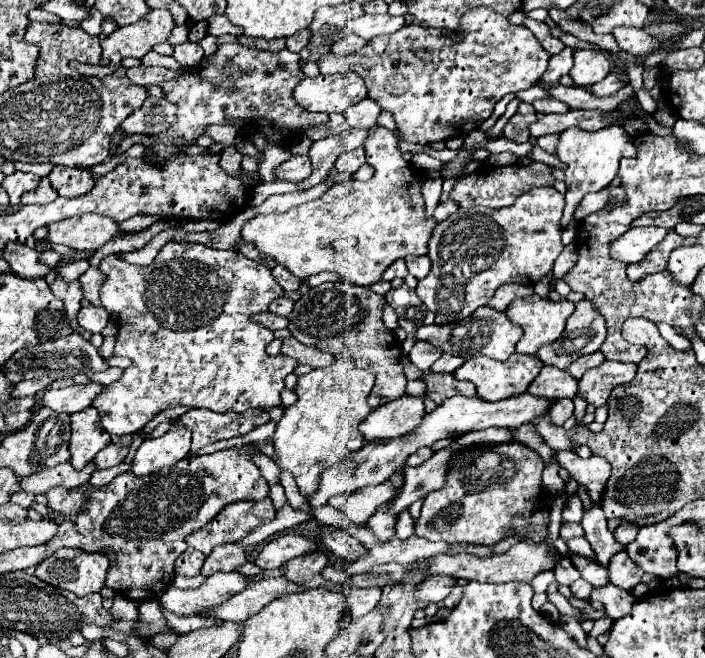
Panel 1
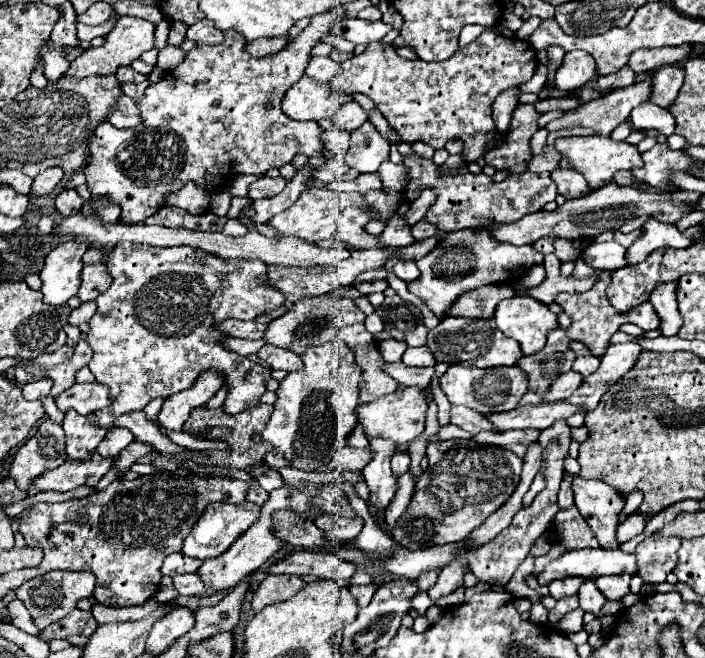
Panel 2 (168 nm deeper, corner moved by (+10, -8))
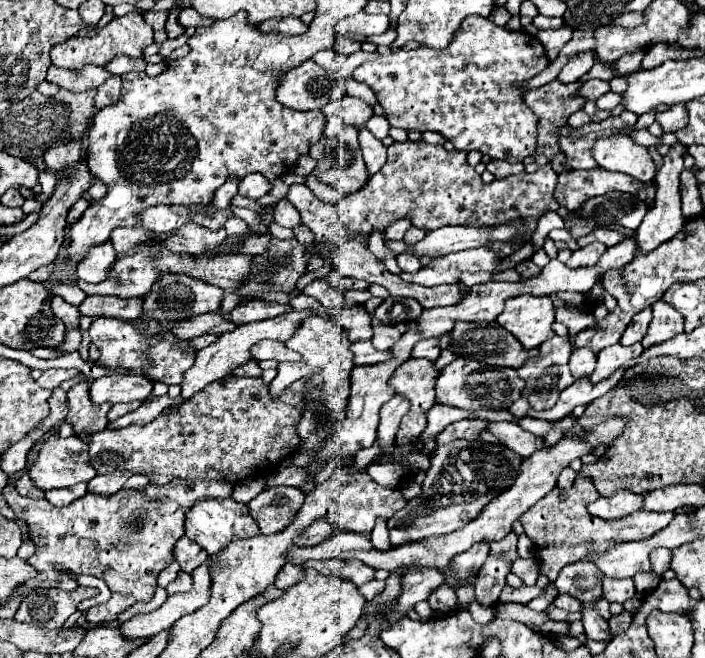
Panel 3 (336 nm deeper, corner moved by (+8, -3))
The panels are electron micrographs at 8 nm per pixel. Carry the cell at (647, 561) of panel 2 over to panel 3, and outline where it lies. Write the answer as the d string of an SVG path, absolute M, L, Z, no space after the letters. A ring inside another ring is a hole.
M654 549L650 553L650 563L652 563L652 571L662 575L666 569L670 569L670 549Z

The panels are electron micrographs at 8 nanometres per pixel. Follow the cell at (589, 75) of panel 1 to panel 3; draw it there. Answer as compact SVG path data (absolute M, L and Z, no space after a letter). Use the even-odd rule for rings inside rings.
M582 51L582 53L578 53L578 55L574 55L574 57L568 59L568 63L558 73L558 81L562 81L562 83L574 83L582 75L586 75L594 63L596 63L594 53L592 51Z

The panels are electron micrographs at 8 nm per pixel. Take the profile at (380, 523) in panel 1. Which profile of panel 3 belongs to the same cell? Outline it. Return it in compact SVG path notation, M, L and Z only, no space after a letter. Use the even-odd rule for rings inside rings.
M394 395L388 403L382 405L380 425L378 425L380 449L392 449L394 447L394 437L396 437L400 419L408 413L408 409L410 409L410 401L402 395Z

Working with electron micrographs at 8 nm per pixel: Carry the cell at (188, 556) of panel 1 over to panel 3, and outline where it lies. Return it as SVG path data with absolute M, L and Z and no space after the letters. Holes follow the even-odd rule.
M186 535L176 541L174 555L176 555L176 561L180 563L182 571L186 571L186 573L192 573L196 567L200 567L208 559L208 553L198 543L192 543Z

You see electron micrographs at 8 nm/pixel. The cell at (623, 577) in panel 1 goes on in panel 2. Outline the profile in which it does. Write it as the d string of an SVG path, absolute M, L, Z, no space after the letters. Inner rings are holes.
M616 574L616 576L600 576L596 578L596 586L608 600L620 600L630 592L630 574Z

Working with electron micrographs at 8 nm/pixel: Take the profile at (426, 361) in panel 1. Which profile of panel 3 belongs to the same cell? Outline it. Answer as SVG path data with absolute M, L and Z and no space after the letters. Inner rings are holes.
M426 339L426 341L418 341L414 351L414 357L424 357L430 361L436 361L440 357L440 339Z

